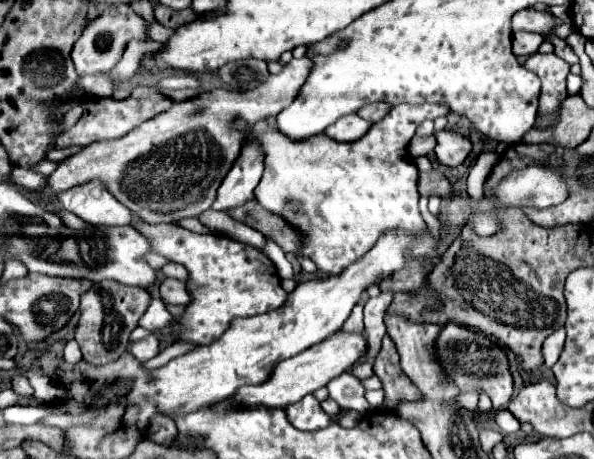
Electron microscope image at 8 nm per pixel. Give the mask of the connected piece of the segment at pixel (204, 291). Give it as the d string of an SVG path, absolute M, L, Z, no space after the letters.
M141 222L141 226L143 230L147 230L151 242L155 242L157 254L163 254L171 262L183 264L187 268L189 272L187 286L193 300L185 308L183 318L173 320L171 328L155 332L153 336L131 344L131 354L139 362L147 362L159 354L159 340L163 334L177 332L181 340L191 340L201 346L211 344L227 330L227 326L231 326L231 320L271 312L283 306L283 302L287 300L287 292L281 288L281 278L277 276L273 262L261 250L235 240L227 240L223 236L197 234L173 224Z

